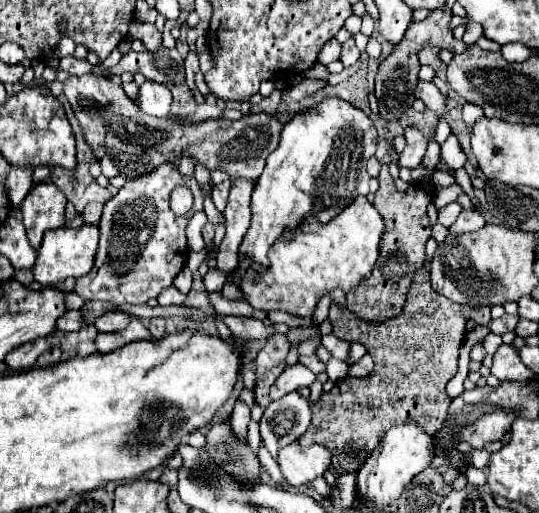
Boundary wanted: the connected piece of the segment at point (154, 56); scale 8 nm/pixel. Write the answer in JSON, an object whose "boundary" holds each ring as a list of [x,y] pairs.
{"boundary":[[[159,49],[159,51],[145,51],[137,53],[131,51],[127,53],[117,67],[113,67],[107,77],[111,75],[121,75],[123,71],[131,73],[143,73],[147,79],[163,83],[163,85],[181,85],[185,83],[185,67],[183,67],[183,57],[179,55],[177,49]]]}

